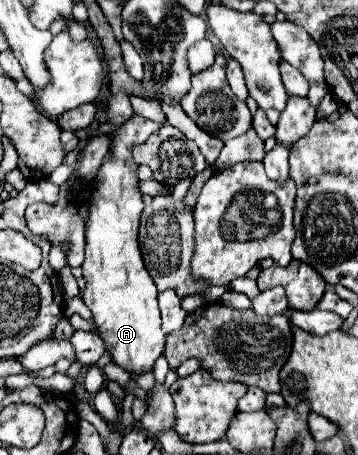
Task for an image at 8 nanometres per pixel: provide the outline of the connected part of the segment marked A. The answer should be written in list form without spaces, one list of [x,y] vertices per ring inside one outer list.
[[[132,116],[120,126],[114,134],[114,160],[104,162],[94,178],[98,180],[98,188],[94,190],[86,222],[86,260],[82,264],[86,288],[82,292],[82,300],[92,310],[98,336],[104,340],[104,348],[110,352],[112,362],[132,376],[152,372],[154,362],[162,356],[166,346],[156,300],[156,284],[144,266],[138,246],[138,224],[144,204],[134,172],[138,166],[130,160],[132,146],[142,144],[160,126],[160,122],[138,120],[138,116]]]

